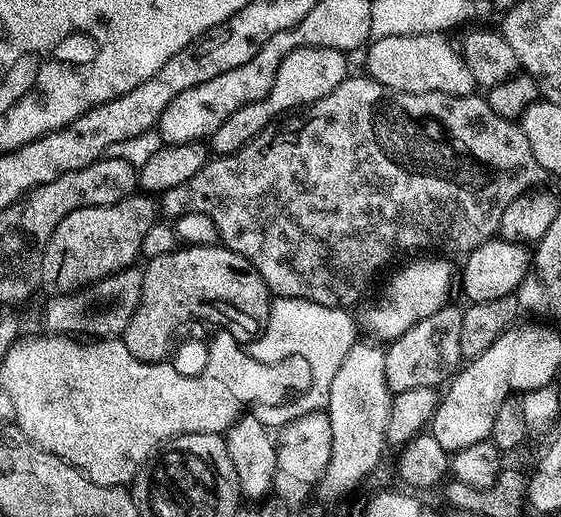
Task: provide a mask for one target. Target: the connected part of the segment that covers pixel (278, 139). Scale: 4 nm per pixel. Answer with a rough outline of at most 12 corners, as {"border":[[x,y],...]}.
{"border":[[348,75],[157,201],[345,310],[541,178],[483,95]]}

